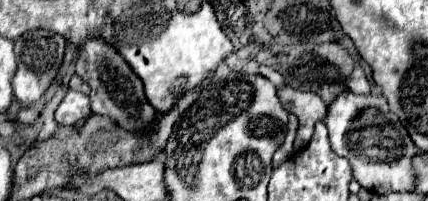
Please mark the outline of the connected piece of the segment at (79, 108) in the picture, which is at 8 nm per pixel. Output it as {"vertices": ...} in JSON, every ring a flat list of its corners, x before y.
{"vertices":[[69,90,67,96,63,98,63,102,59,104,57,112,55,112,55,120,63,126,73,126,75,122,87,118,91,114,89,110,89,98,81,92]]}

